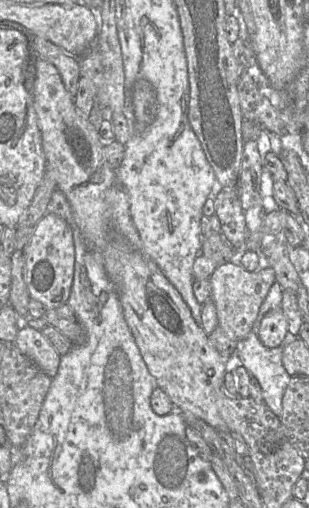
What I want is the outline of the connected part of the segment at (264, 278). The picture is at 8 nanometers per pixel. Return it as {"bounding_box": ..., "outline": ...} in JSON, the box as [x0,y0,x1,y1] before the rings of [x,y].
{"bounding_box":[209,260,275,341],"outline":[[[237,260],[223,262],[214,270],[209,278],[210,298],[216,306],[219,326],[234,341],[240,341],[252,331],[260,306],[275,280],[275,271],[272,267],[250,272]]]}

